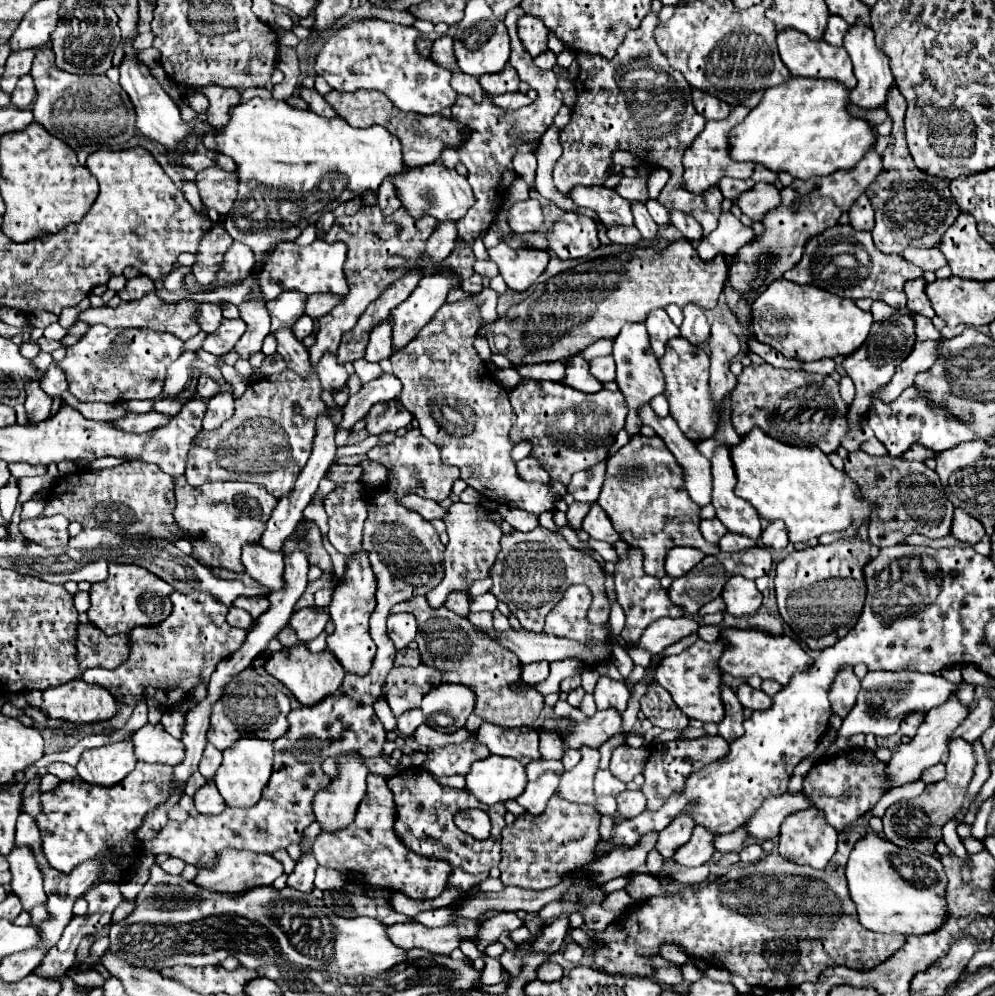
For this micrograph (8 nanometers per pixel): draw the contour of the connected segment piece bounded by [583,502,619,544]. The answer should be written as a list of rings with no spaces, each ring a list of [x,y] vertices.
[[[595,502],[591,504],[591,510],[587,512],[587,516],[583,518],[583,530],[589,534],[589,538],[595,538],[595,540],[605,540],[609,544],[617,542],[619,536],[617,532],[613,530],[611,522],[607,520],[603,508]]]

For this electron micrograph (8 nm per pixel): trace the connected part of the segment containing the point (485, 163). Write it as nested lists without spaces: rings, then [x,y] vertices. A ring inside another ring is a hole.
[[[513,8],[511,12],[507,12],[505,16],[505,26],[509,28],[509,36],[511,36],[511,60],[509,64],[519,72],[521,80],[529,82],[531,88],[537,90],[537,98],[531,106],[521,108],[519,112],[513,110],[501,110],[497,106],[489,106],[489,98],[485,96],[481,102],[475,102],[469,96],[457,96],[451,112],[453,112],[453,120],[461,122],[465,128],[469,128],[469,140],[465,140],[457,152],[461,162],[467,166],[469,174],[467,180],[475,192],[477,204],[457,222],[457,230],[459,230],[459,238],[461,240],[475,240],[481,232],[489,230],[491,222],[495,220],[507,188],[511,186],[515,172],[511,168],[511,158],[513,152],[521,150],[525,144],[529,144],[533,150],[539,144],[539,138],[547,132],[547,128],[553,124],[553,116],[557,114],[557,110],[563,106],[563,98],[561,98],[561,90],[557,88],[557,76],[553,70],[541,70],[537,68],[533,62],[533,58],[529,52],[525,50],[523,42],[517,38],[517,16],[521,16],[521,8]]]

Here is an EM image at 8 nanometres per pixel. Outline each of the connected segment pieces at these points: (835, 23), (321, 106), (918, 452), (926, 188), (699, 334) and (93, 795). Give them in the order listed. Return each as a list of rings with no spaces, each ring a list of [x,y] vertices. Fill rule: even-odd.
[[[831,14],[823,38],[825,38],[829,44],[833,44],[833,46],[841,46],[841,40],[843,40],[843,36],[845,36],[845,28],[849,28],[849,24],[845,24],[845,20],[843,20],[841,16]]]
[[[299,86],[299,96],[301,96],[301,98],[309,104],[309,108],[311,108],[313,112],[317,112],[319,116],[325,116],[325,118],[337,116],[337,114],[333,112],[333,108],[329,108],[329,104],[323,100],[323,96],[317,94],[315,90],[309,90],[309,88],[305,88],[305,86]]]
[[[917,446],[917,448],[909,448],[909,452],[905,452],[905,460],[919,460],[919,462],[923,462],[925,458],[929,458],[929,456],[935,456],[933,452],[929,452],[927,448],[921,448],[921,446]]]
[[[893,84],[889,90],[889,98],[885,102],[885,110],[893,120],[893,130],[891,130],[891,144],[883,152],[883,172],[879,180],[875,180],[867,188],[867,196],[873,204],[875,210],[875,228],[873,228],[873,242],[875,246],[885,252],[885,254],[901,254],[907,246],[913,248],[933,248],[937,246],[937,240],[941,240],[941,232],[953,224],[959,216],[959,206],[957,202],[953,204],[953,196],[949,192],[949,180],[929,176],[921,172],[907,150],[907,144],[901,142],[905,140],[903,132],[903,116],[905,116],[907,100],[901,96],[897,86]],[[901,182],[901,202],[891,202],[897,196],[897,188]]]
[[[697,304],[683,306],[683,324],[681,324],[681,336],[685,336],[691,344],[701,344],[709,338],[709,324],[705,318],[705,312]]]
[[[137,762],[135,770],[113,788],[101,788],[77,778],[59,782],[55,790],[45,792],[41,796],[43,814],[37,818],[37,826],[41,830],[43,852],[49,864],[61,872],[71,872],[77,864],[111,850],[115,850],[117,856],[139,854],[143,848],[133,832],[141,826],[147,812],[161,804],[161,800],[167,800],[171,772],[171,766]]]

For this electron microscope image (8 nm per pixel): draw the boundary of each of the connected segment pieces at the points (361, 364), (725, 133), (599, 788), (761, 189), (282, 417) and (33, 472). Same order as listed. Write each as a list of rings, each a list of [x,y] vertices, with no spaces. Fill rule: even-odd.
[[[365,358],[361,360],[355,360],[353,362],[353,368],[357,372],[357,376],[365,382],[365,380],[371,380],[371,378],[377,378],[381,374],[381,366],[375,364],[375,362],[367,362]]]
[[[733,106],[729,118],[721,120],[721,122],[707,122],[705,130],[697,136],[697,140],[693,140],[693,144],[685,150],[683,156],[683,166],[685,166],[685,186],[693,192],[703,192],[705,188],[711,188],[719,182],[721,176],[731,176],[731,178],[749,178],[753,174],[755,164],[753,162],[735,162],[731,158],[731,146],[729,146],[729,132],[731,128],[735,128],[751,110],[745,106]]]
[[[608,769],[597,771],[594,780],[595,796],[615,796],[621,790],[625,790],[625,784],[617,780]]]
[[[759,182],[751,190],[741,192],[737,204],[743,214],[747,214],[751,220],[761,220],[761,216],[767,212],[767,208],[777,208],[781,202],[779,190],[773,184]]]
[[[285,370],[275,378],[261,378],[251,382],[243,396],[235,398],[235,414],[221,424],[215,432],[201,432],[189,452],[185,478],[189,486],[203,486],[205,482],[219,482],[219,480],[237,480],[237,482],[253,482],[265,486],[275,498],[281,498],[293,490],[293,484],[309,458],[309,448],[313,446],[313,432],[315,432],[315,418],[325,402],[321,400],[321,384],[317,372],[313,370],[307,378],[297,376],[293,370]],[[299,402],[303,406],[301,414],[293,412],[293,404]]]
[[[9,464],[9,470],[13,476],[43,476],[47,472],[47,468],[29,466],[29,464]]]

